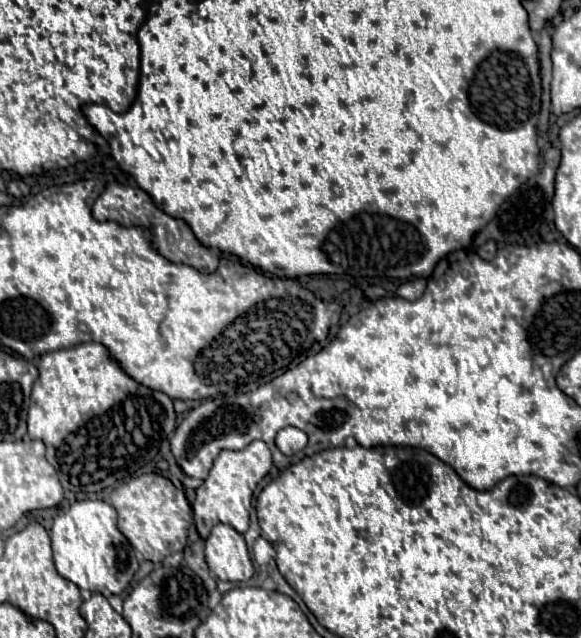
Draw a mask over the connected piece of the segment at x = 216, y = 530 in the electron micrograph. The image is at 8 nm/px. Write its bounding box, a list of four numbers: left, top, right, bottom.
[206,524,254,582]

